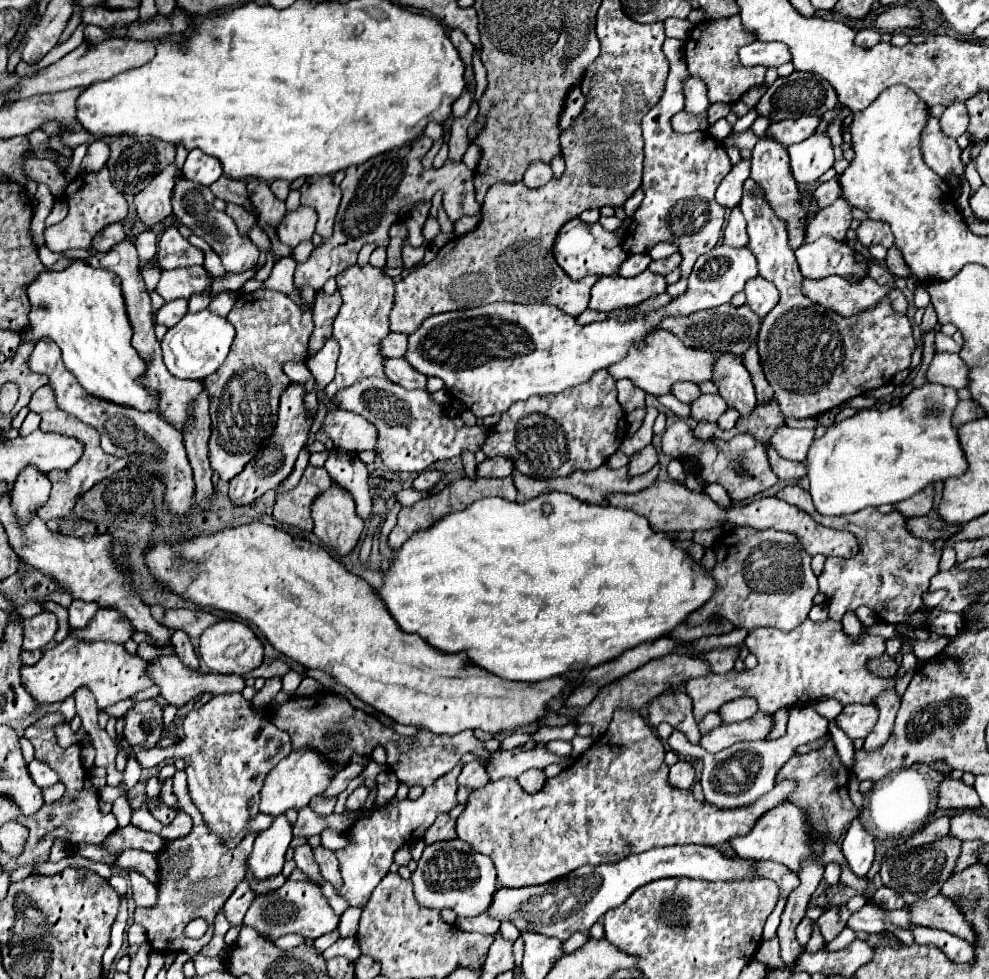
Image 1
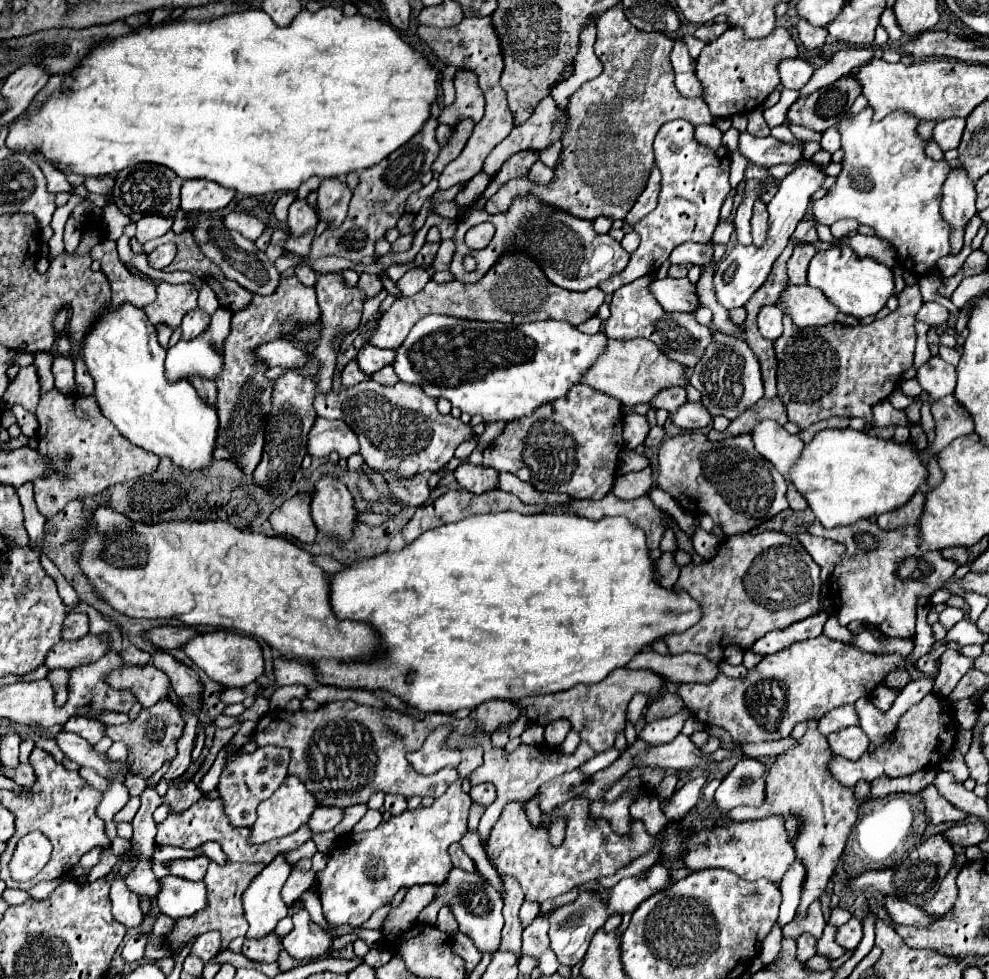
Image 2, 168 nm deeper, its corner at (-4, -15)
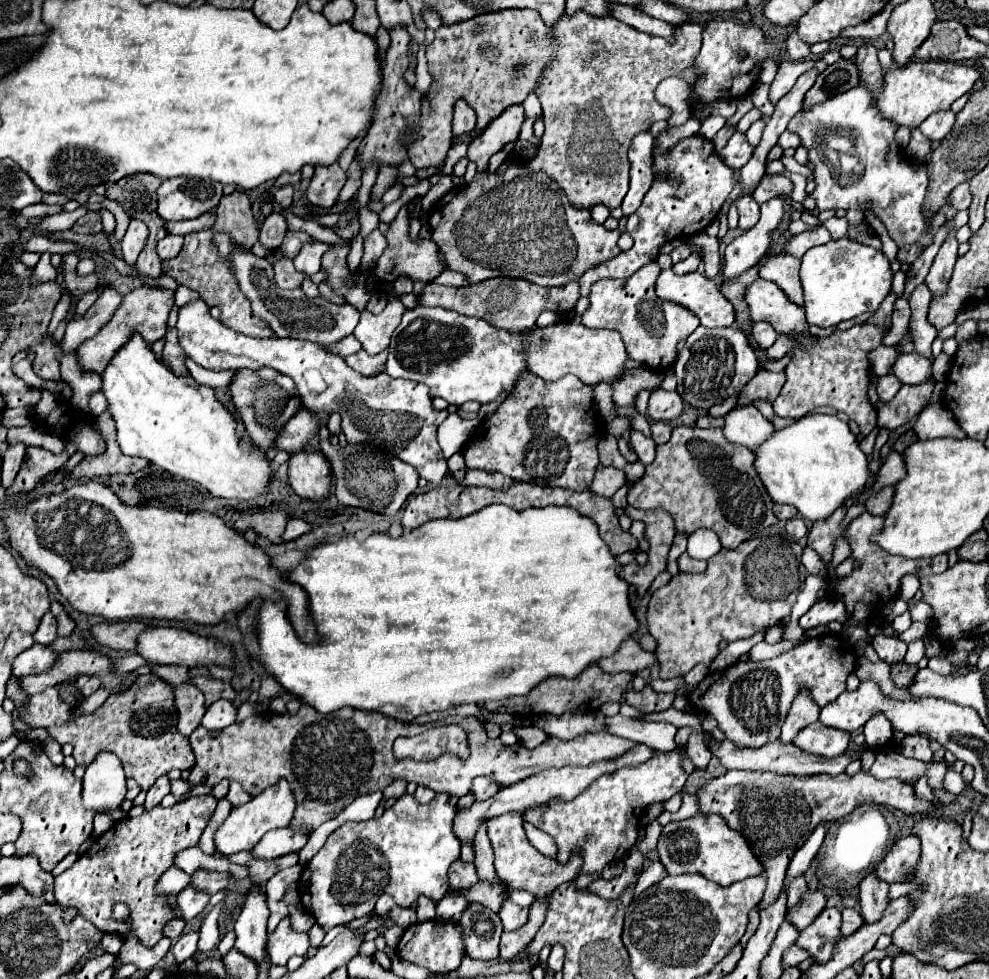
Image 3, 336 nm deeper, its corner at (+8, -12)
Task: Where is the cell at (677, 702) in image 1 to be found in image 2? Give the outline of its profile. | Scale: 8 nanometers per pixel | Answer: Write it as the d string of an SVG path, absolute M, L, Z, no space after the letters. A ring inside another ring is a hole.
M664 694L656 700L652 700L652 704L646 710L646 722L654 722L660 718L670 718L674 714L678 714L684 708L684 702L680 700L678 694Z

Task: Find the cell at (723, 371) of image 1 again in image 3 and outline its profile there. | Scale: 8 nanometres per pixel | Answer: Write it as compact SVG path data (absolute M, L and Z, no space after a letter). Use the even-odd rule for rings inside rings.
M698 327L688 339L686 345L680 349L678 361L674 363L674 375L678 379L678 393L684 403L690 403L698 409L710 409L712 405L728 399L756 375L758 371L758 357L750 345L746 333L738 327L724 327L724 329L708 329Z

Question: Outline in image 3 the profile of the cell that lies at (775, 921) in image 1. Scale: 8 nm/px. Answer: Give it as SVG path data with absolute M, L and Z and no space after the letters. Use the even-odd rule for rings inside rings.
M820 823L814 829L814 833L810 835L810 839L792 857L792 861L788 865L788 877L798 877L798 875L802 875L810 867L810 863L814 861L820 845L824 841L824 835L826 835L826 823Z

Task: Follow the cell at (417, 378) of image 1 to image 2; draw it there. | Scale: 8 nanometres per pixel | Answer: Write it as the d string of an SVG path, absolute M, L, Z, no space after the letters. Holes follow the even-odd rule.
M384 366L382 370L378 370L376 374L372 374L372 378L376 380L376 382L380 382L380 384L394 384L394 382L398 382L398 376L396 376L396 372L394 372L393 366Z

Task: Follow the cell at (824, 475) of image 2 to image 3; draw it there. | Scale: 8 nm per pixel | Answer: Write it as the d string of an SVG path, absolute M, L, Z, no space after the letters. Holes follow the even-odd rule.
M806 415L796 423L778 429L754 449L754 469L758 471L770 499L780 505L792 505L808 521L830 517L848 495L856 493L868 481L868 459L850 433L848 423L836 415Z

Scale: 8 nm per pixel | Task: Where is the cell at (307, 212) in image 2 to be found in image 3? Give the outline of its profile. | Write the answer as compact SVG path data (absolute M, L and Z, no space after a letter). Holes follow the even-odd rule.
M284 185L284 187L280 187L276 193L274 193L274 197L276 197L276 201L284 207L284 209L288 209L290 205L292 205L292 197L294 197L294 187L292 185Z

